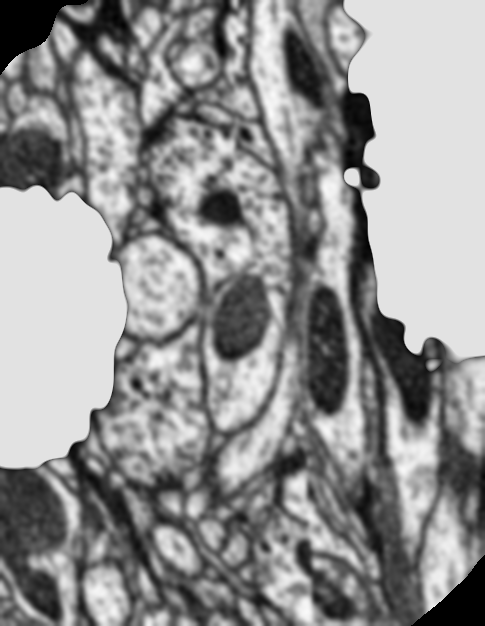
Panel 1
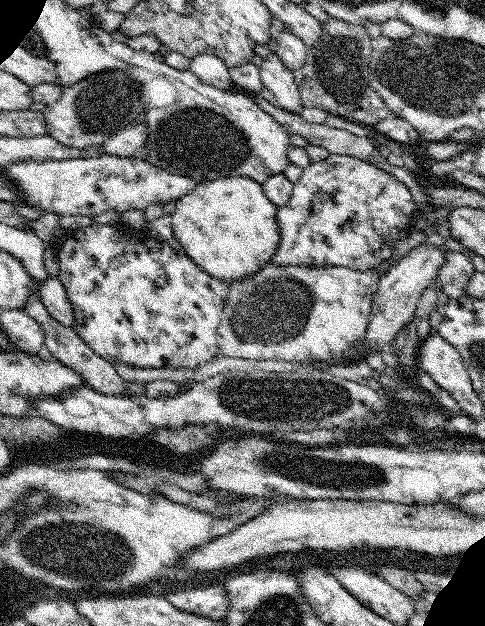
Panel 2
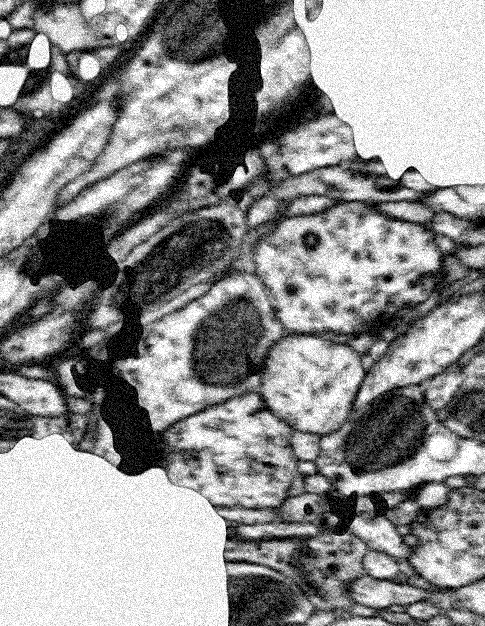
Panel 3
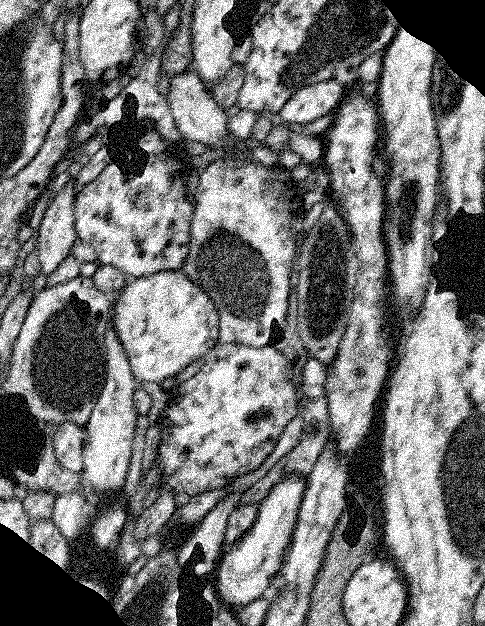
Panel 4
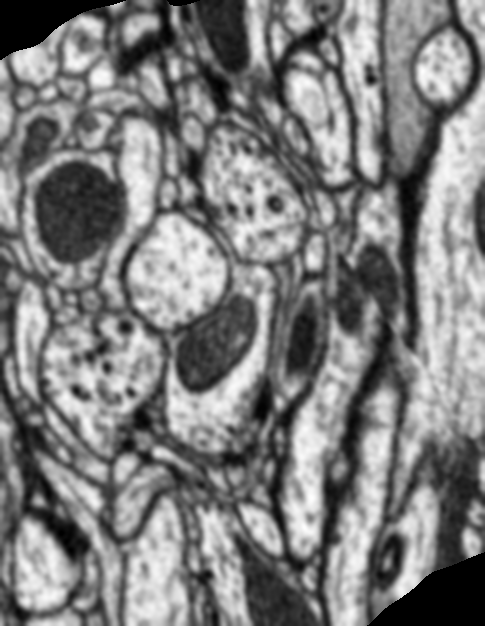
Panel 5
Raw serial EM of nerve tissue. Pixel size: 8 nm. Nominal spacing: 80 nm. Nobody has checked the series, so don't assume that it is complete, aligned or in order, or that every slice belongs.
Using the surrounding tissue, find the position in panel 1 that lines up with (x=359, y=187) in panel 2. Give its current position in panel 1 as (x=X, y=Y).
(x=121, y=431)

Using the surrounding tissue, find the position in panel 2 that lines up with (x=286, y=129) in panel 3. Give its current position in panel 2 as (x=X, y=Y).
(x=105, y=438)

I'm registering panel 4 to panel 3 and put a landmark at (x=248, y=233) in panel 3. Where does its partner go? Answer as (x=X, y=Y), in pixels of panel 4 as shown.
(x=306, y=360)

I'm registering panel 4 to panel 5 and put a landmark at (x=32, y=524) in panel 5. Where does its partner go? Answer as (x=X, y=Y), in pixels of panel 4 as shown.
(x=92, y=72)

